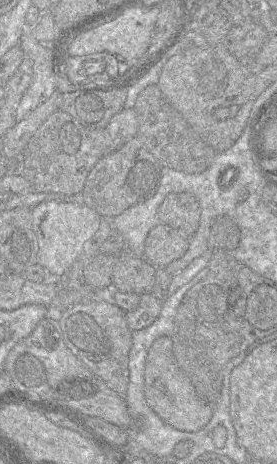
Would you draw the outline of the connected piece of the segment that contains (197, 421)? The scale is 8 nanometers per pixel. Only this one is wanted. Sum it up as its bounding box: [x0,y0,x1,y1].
[145,336,213,432]

